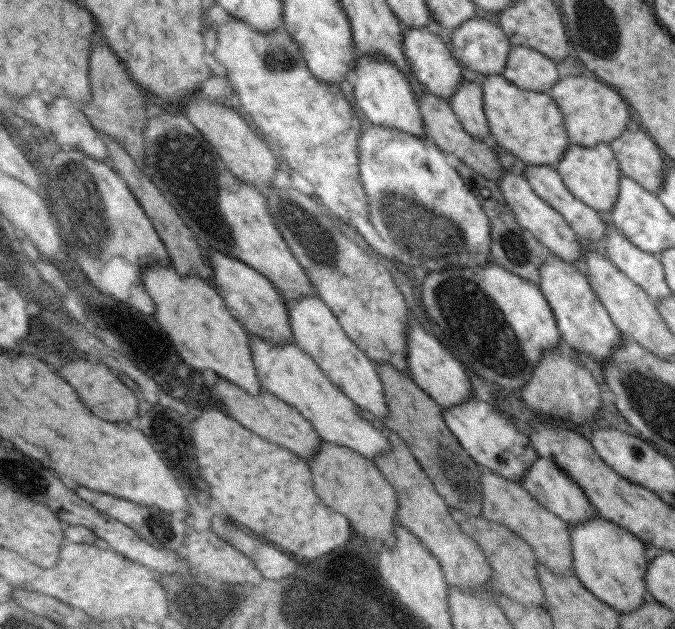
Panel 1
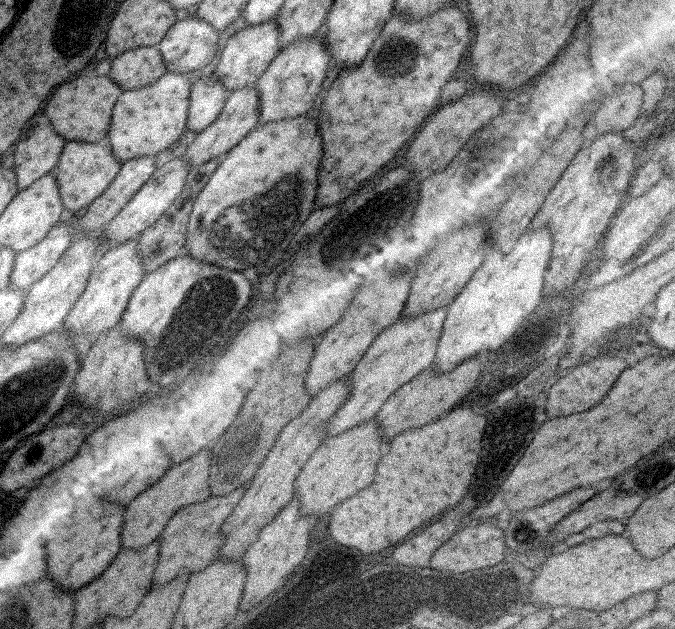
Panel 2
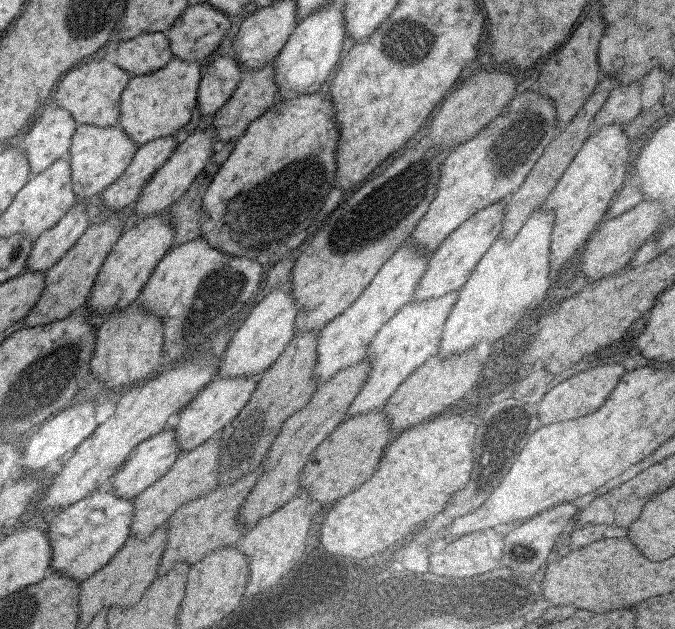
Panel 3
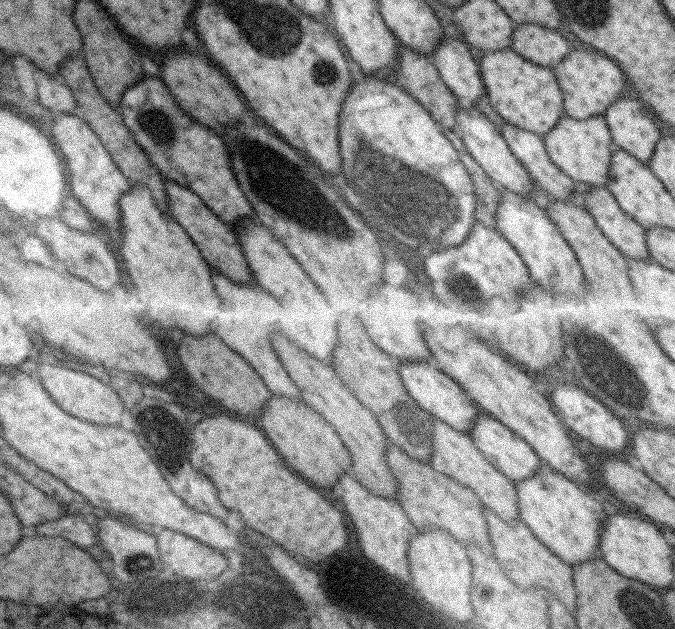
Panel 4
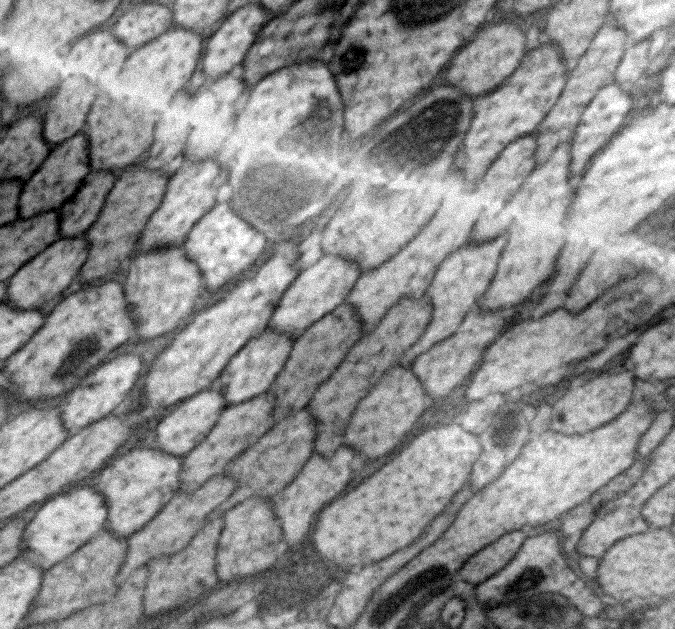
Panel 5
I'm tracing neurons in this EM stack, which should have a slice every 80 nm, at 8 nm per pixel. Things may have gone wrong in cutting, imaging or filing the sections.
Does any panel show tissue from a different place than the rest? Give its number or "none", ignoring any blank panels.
none

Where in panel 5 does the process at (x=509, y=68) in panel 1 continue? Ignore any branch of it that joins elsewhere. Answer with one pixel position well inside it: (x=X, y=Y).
(x=144, y=22)

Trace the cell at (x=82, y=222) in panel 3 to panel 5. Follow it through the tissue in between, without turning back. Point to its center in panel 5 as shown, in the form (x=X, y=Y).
(x=76, y=217)

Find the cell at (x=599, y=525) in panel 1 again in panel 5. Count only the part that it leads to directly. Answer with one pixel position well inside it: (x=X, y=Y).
(x=135, y=487)

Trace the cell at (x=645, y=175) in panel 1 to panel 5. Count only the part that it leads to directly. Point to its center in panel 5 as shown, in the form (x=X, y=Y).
(x=64, y=117)

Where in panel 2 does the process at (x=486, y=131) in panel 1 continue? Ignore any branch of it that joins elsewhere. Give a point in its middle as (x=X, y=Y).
(x=206, y=97)

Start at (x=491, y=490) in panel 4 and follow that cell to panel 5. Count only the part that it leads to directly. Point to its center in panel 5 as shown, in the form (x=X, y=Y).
(x=239, y=427)

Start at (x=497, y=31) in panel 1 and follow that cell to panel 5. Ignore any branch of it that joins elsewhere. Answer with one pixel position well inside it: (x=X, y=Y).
(x=205, y=1)

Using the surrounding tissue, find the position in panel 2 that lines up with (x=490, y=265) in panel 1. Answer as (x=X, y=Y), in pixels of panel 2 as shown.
(x=177, y=271)

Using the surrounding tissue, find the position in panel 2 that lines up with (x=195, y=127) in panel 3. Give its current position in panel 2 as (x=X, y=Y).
(x=188, y=133)

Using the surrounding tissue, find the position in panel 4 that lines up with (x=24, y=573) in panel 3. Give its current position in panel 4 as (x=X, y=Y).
(x=640, y=573)

